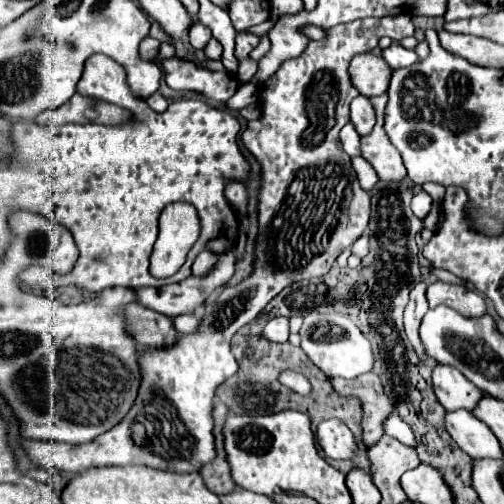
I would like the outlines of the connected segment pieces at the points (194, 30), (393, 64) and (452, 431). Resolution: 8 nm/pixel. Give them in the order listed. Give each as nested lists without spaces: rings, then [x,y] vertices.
[[[193,23],[193,27],[189,29],[189,43],[195,49],[205,49],[209,39],[211,39],[211,31],[207,27],[203,27],[201,23]]]
[[[393,41],[387,49],[383,49],[383,59],[387,61],[387,65],[391,69],[401,69],[401,67],[409,67],[417,61],[415,51],[409,51],[405,47],[401,47],[397,41]]]
[[[465,409],[445,413],[445,431],[451,435],[457,447],[473,459],[503,457],[501,445],[491,429]]]

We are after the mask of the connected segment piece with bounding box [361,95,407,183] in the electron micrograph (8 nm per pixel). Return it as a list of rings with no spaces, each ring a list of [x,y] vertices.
[[[387,95],[371,97],[371,105],[377,113],[377,123],[373,131],[361,137],[361,157],[371,163],[377,177],[385,183],[395,183],[407,177],[405,165],[401,161],[399,151],[391,145],[385,129],[383,129],[383,109],[387,103]]]

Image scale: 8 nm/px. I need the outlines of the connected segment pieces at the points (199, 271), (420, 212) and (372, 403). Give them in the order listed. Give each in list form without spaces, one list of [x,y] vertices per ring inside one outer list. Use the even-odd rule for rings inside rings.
[[[203,250],[198,254],[192,265],[192,275],[206,275],[215,267],[215,263],[217,263],[216,254],[209,250]]]
[[[419,191],[419,193],[413,197],[413,201],[411,201],[411,209],[413,209],[413,213],[415,213],[419,219],[425,219],[425,217],[429,215],[429,211],[431,211],[431,203],[433,203],[431,195],[427,195],[425,191]]]
[[[365,373],[355,379],[331,379],[335,393],[339,395],[355,395],[361,399],[363,407],[363,443],[365,447],[373,447],[383,435],[383,421],[393,413],[393,401],[381,391],[381,379],[375,373]]]

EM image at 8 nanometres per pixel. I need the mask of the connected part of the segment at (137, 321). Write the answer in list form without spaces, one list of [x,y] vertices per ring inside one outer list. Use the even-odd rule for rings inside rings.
[[[129,303],[123,315],[127,321],[127,333],[131,339],[137,341],[137,345],[161,347],[173,343],[173,339],[177,337],[167,315],[147,309],[139,303]]]

